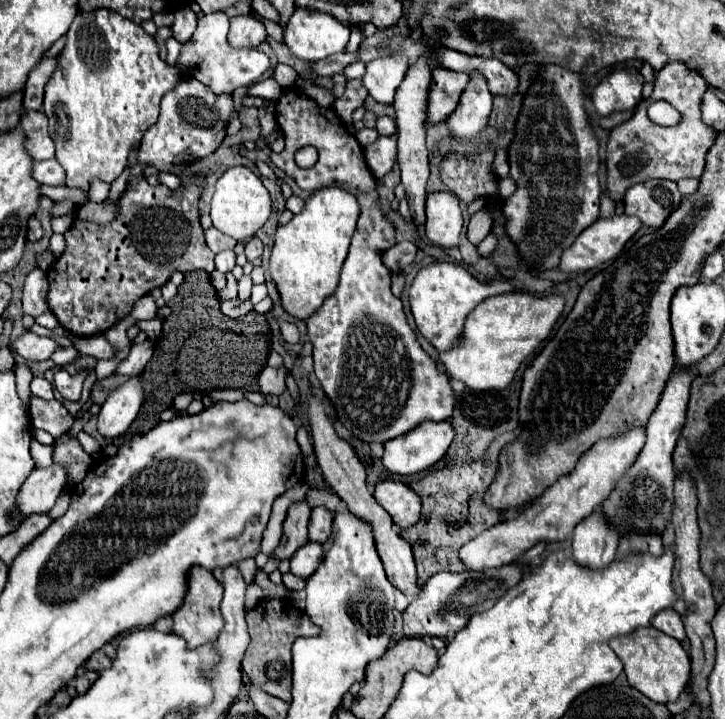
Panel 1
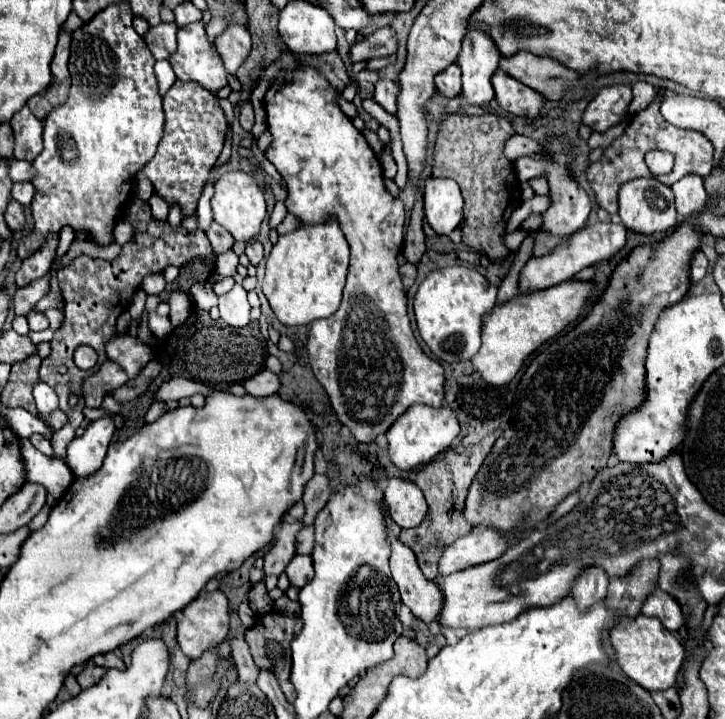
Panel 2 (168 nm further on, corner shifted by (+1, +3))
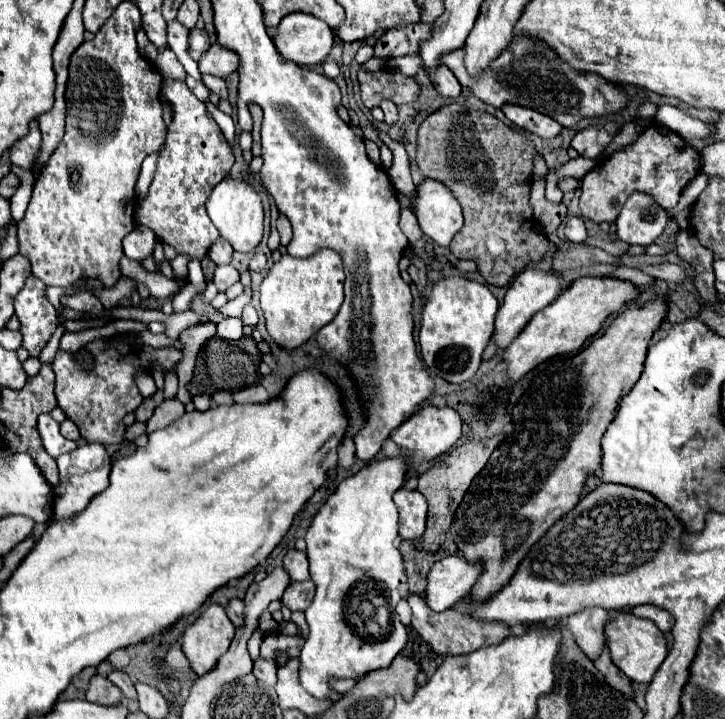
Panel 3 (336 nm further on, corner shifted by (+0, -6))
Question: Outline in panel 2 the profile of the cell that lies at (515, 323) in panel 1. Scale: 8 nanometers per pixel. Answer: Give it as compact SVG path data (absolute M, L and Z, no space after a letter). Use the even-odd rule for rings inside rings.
M570 279L550 289L536 291L530 295L518 295L504 305L496 305L492 313L484 317L482 347L470 359L474 369L488 385L510 383L530 353L534 353L548 339L562 335L566 329L578 323L588 297L592 295L592 289L592 281Z

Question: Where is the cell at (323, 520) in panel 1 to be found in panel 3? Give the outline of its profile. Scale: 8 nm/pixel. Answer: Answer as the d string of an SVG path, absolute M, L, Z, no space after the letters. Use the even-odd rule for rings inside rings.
M291 550L283 558L283 566L291 576L291 582L297 580L309 580L309 560L307 554L301 550Z

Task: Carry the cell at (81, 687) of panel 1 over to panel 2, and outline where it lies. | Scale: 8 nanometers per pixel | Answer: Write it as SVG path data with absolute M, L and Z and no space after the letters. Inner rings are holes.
M86 665L80 673L78 673L78 683L80 683L80 687L82 689L88 689L88 687L92 687L92 685L96 685L102 677L104 677L104 673L106 673L106 669L104 667L98 667L98 665Z

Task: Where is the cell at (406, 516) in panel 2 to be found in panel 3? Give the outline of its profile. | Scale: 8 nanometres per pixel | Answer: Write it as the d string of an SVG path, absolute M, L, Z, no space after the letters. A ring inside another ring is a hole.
M399 488L393 496L395 506L399 510L399 536L403 540L417 540L425 532L427 518L427 500L421 492Z

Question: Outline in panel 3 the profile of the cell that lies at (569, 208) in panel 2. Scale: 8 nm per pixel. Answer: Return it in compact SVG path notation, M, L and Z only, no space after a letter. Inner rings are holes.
M569 218L565 224L565 238L571 242L585 242L587 232L585 232L585 224L583 218Z

